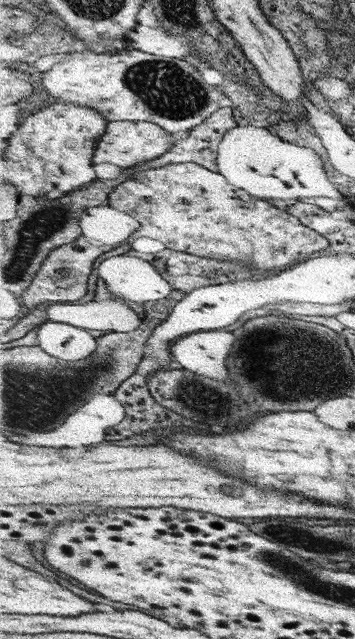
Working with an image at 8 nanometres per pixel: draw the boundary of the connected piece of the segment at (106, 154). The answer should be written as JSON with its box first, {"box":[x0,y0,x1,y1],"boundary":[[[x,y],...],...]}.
{"box":[95,120,179,170],"boundary":[[[129,120],[110,121],[107,134],[98,144],[95,164],[111,163],[125,170],[131,169],[137,167],[139,162],[145,162],[145,160],[154,161],[156,158],[162,157],[177,143],[179,143],[179,140],[175,136],[167,132],[163,126],[153,122],[145,120],[141,120],[141,122]]]}

